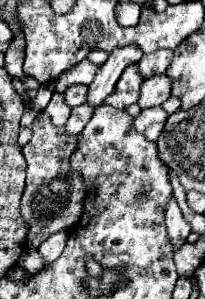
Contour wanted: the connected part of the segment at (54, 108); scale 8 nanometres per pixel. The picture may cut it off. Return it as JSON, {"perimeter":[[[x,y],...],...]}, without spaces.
{"perimeter":[[[54,92],[50,104],[46,106],[46,112],[48,112],[52,124],[56,124],[56,126],[64,126],[66,120],[68,120],[68,116],[70,116],[70,108],[66,106],[64,96],[58,94],[58,92]]]}

